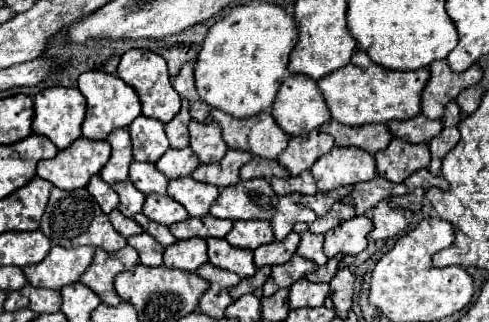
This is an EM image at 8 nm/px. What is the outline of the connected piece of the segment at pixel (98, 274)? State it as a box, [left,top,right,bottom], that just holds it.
[81,246,139,306]

